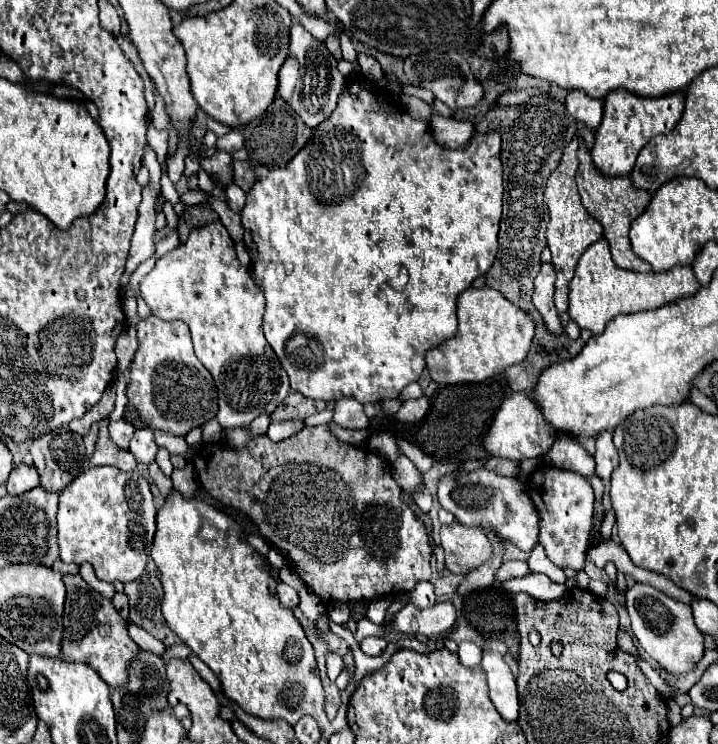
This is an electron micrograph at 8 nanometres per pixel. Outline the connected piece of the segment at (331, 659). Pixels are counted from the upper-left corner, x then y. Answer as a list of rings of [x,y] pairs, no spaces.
[[[328,654],[326,656],[326,668],[328,668],[328,678],[336,680],[340,670],[342,670],[342,658],[338,654]]]

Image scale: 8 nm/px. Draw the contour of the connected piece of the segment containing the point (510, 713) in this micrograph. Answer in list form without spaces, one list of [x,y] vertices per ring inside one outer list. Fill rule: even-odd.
[[[496,650],[482,652],[482,670],[486,672],[486,682],[490,690],[490,698],[500,712],[500,716],[508,722],[518,718],[518,692],[516,692],[516,678],[510,672],[508,664],[504,662],[502,654]]]

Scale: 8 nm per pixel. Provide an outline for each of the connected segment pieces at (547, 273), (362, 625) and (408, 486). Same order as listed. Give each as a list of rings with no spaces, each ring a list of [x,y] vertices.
[[[542,264],[540,274],[538,274],[536,280],[534,280],[532,302],[534,302],[536,310],[542,314],[548,332],[560,336],[560,334],[564,332],[564,328],[562,328],[562,324],[560,324],[560,316],[558,316],[558,312],[556,312],[554,298],[552,298],[552,296],[554,296],[554,280],[556,280],[554,268],[552,268],[550,264]]]
[[[362,618],[362,620],[358,622],[358,628],[356,628],[354,638],[360,642],[360,640],[366,638],[366,636],[382,636],[382,634],[384,634],[384,632],[382,632],[382,626],[370,622],[368,618]]]
[[[400,454],[394,462],[394,480],[406,490],[406,492],[412,492],[416,490],[418,486],[422,486],[422,476],[420,472],[416,470],[416,466],[410,462],[410,458],[406,458],[404,454]]]

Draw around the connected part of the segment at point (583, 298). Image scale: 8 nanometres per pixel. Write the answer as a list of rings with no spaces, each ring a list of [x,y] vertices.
[[[600,238],[590,246],[590,250],[586,250],[580,256],[580,262],[574,270],[568,296],[568,314],[574,322],[578,322],[580,328],[588,328],[594,334],[602,334],[606,324],[618,314],[654,310],[682,296],[690,296],[698,288],[700,284],[694,278],[690,266],[674,266],[666,272],[650,272],[650,274],[618,268],[610,258],[606,238]]]

